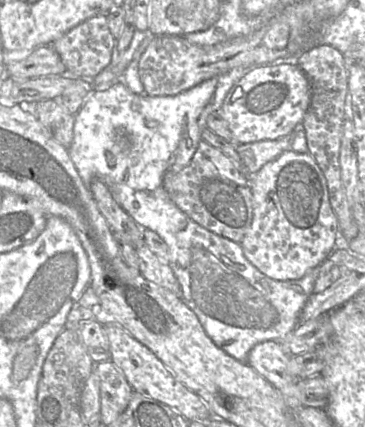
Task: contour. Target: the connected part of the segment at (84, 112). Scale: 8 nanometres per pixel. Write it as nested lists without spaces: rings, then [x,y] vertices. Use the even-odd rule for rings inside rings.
[[[136,29],[124,53],[118,54],[118,50],[114,49],[111,63],[94,77],[94,88],[98,92],[90,91],[75,114],[73,140],[68,152],[88,187],[93,179],[103,181],[114,200],[141,228],[148,228],[163,239],[169,249],[169,265],[181,286],[181,299],[196,314],[206,334],[219,348],[235,359],[247,362],[248,354],[256,344],[268,340],[283,341],[296,328],[301,311],[313,291],[319,267],[298,280],[271,279],[247,260],[238,242],[202,227],[172,202],[163,186],[164,175],[168,171],[179,171],[190,163],[202,140],[202,130],[207,127],[208,115],[221,109],[229,89],[251,69],[234,68],[176,95],[135,94],[121,79],[148,34],[148,31]],[[132,103],[137,103],[138,110],[131,108]]]

